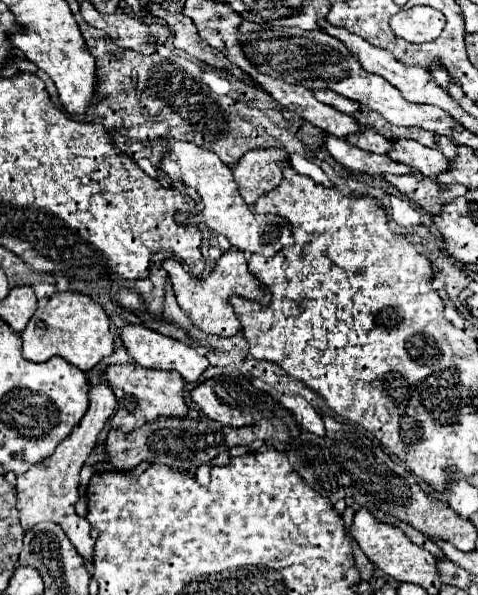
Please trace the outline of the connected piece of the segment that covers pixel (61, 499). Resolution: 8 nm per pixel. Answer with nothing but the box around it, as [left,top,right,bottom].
[16,375,116,561]

